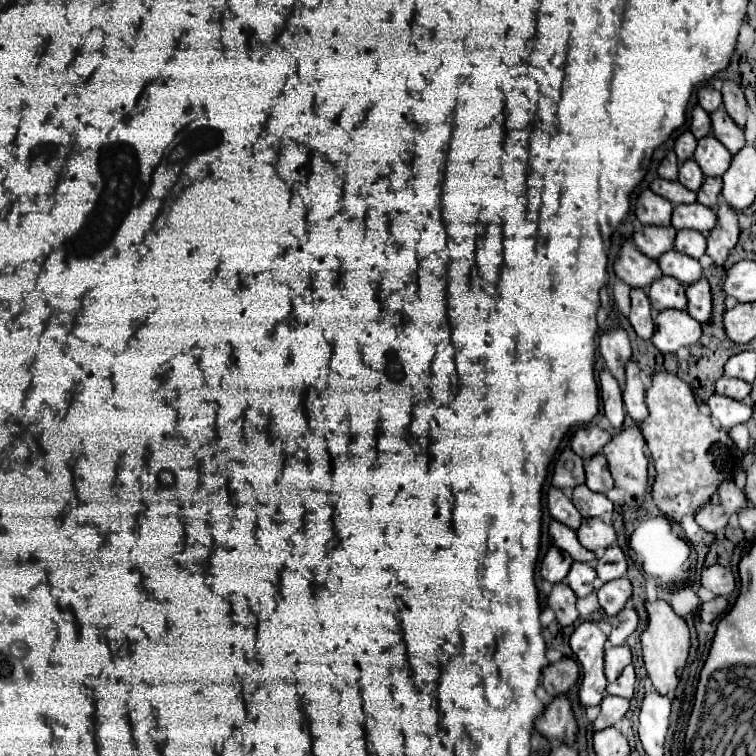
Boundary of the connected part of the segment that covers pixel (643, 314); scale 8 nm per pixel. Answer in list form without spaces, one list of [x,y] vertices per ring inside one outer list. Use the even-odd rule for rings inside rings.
[[[632,288],[630,290],[630,298],[632,298],[632,308],[628,314],[630,324],[634,326],[636,334],[644,340],[652,338],[654,332],[654,324],[652,324],[652,312],[650,312],[650,300],[646,296],[644,290],[640,288]]]

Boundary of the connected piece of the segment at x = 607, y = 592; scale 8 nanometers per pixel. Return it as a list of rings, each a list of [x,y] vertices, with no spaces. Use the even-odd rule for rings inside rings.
[[[618,578],[612,582],[606,582],[600,590],[598,590],[598,602],[600,608],[608,614],[608,616],[616,616],[626,602],[632,596],[632,586],[628,582],[628,578]]]

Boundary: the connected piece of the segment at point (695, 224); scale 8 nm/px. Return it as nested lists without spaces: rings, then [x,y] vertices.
[[[680,204],[680,206],[674,206],[674,212],[672,212],[672,226],[676,230],[682,230],[682,228],[694,228],[694,230],[700,230],[700,232],[708,232],[712,230],[716,224],[716,214],[712,208],[704,208],[704,204]]]

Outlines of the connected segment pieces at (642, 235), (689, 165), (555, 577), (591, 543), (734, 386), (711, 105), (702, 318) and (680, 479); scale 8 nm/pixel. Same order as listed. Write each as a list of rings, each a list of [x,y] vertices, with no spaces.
[[[644,226],[634,232],[634,244],[642,254],[658,260],[660,254],[674,248],[674,236],[676,230],[672,226]]]
[[[694,160],[682,162],[682,166],[678,170],[678,182],[682,182],[688,190],[694,190],[696,192],[700,188],[702,180],[704,180],[702,170],[700,170],[700,166]]]
[[[550,546],[542,564],[540,564],[540,574],[544,580],[556,584],[566,578],[570,564],[572,564],[572,558],[566,552],[562,554],[556,546]]]
[[[584,518],[576,534],[578,534],[580,544],[592,552],[600,548],[608,548],[616,542],[614,528],[606,524],[602,518]]]
[[[722,376],[716,382],[716,394],[722,394],[722,396],[734,398],[734,400],[746,400],[750,390],[752,390],[752,386],[748,382],[744,382],[744,380],[738,380],[738,378]]]
[[[702,86],[698,90],[698,104],[706,110],[706,112],[714,112],[720,104],[722,104],[722,94],[718,90],[714,90],[712,86]]]
[[[700,278],[694,284],[686,286],[686,298],[688,298],[686,312],[698,322],[708,322],[712,310],[712,296],[706,278]]]
[[[670,372],[652,374],[646,390],[646,406],[648,416],[642,420],[640,430],[656,468],[652,498],[668,518],[678,522],[684,514],[694,516],[698,508],[710,500],[722,482],[720,470],[726,474],[724,480],[734,478],[732,462],[736,456],[726,432],[698,412],[694,392],[678,376]]]

